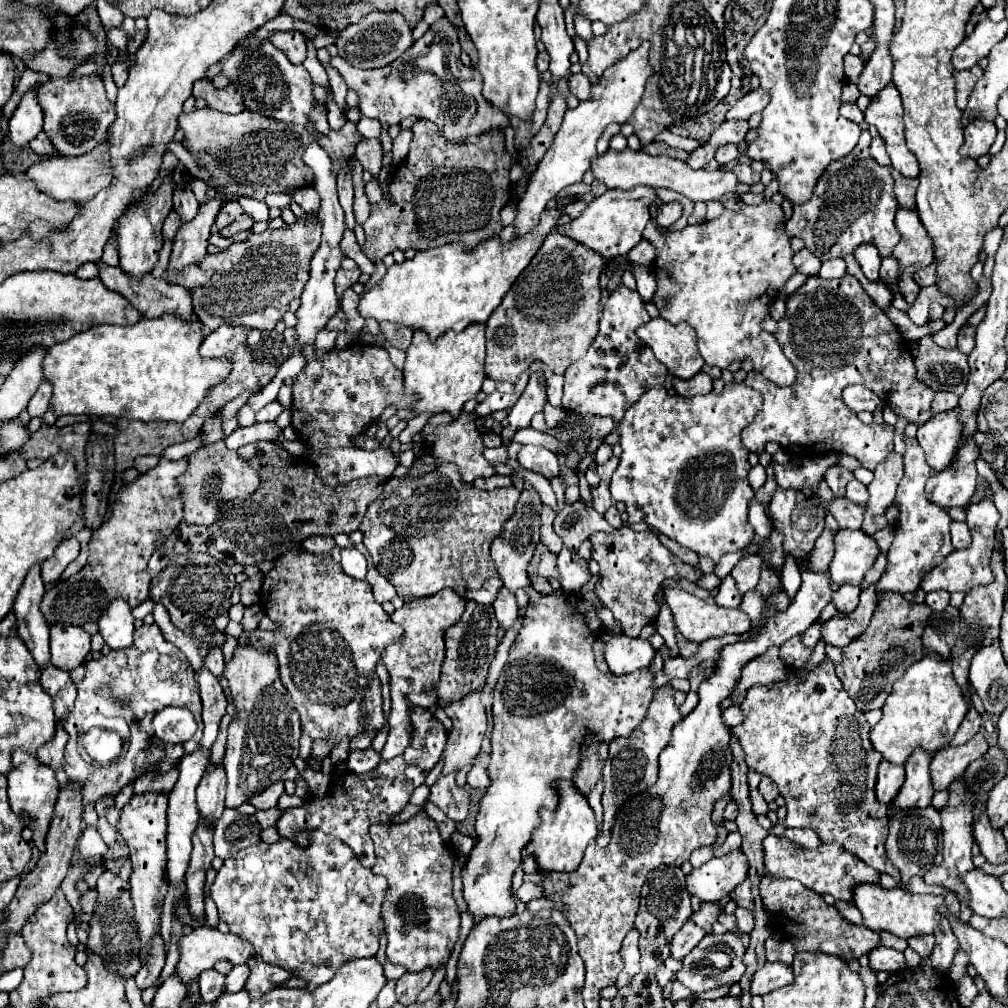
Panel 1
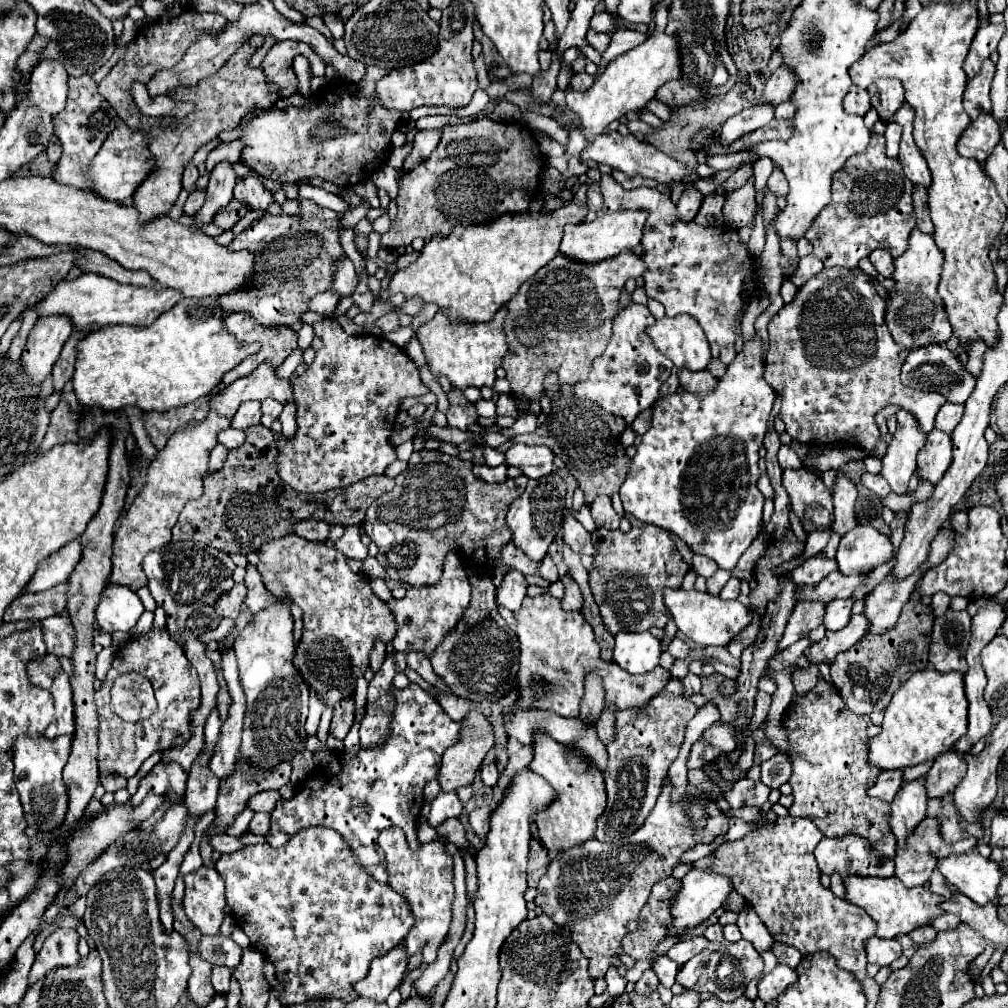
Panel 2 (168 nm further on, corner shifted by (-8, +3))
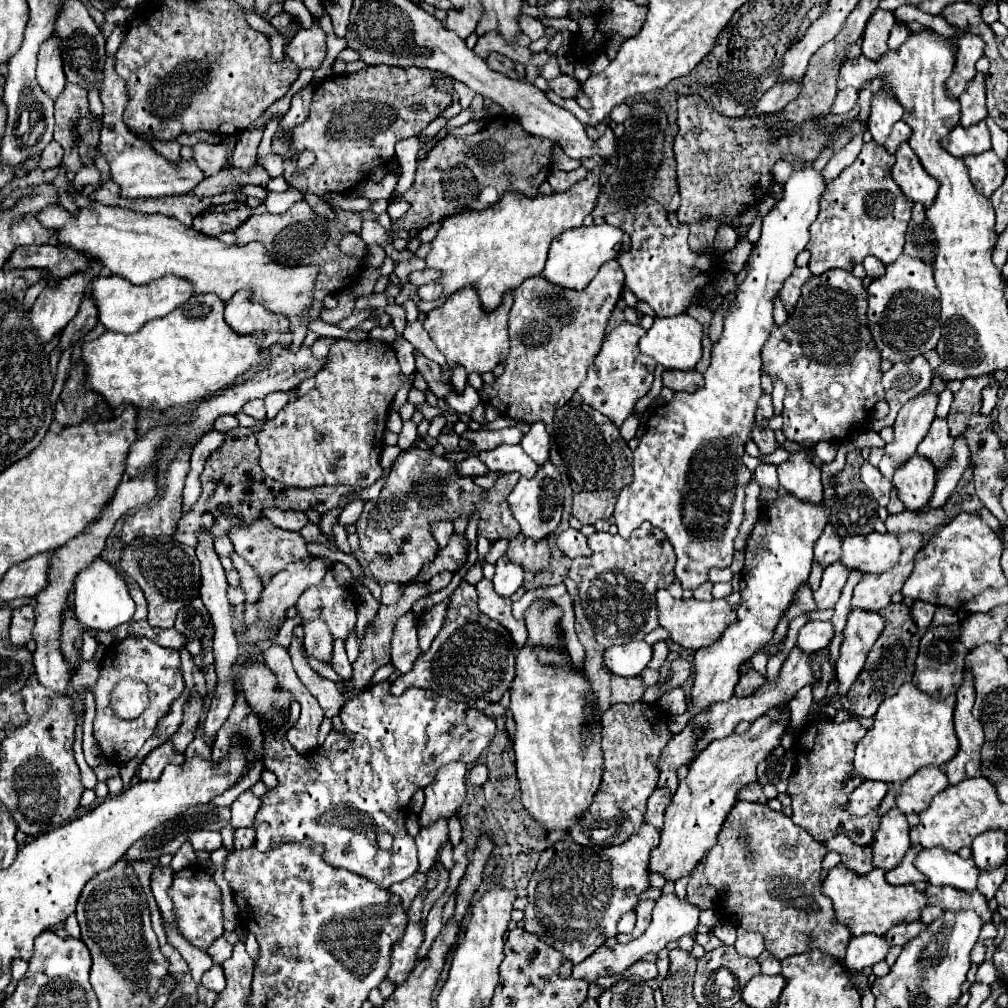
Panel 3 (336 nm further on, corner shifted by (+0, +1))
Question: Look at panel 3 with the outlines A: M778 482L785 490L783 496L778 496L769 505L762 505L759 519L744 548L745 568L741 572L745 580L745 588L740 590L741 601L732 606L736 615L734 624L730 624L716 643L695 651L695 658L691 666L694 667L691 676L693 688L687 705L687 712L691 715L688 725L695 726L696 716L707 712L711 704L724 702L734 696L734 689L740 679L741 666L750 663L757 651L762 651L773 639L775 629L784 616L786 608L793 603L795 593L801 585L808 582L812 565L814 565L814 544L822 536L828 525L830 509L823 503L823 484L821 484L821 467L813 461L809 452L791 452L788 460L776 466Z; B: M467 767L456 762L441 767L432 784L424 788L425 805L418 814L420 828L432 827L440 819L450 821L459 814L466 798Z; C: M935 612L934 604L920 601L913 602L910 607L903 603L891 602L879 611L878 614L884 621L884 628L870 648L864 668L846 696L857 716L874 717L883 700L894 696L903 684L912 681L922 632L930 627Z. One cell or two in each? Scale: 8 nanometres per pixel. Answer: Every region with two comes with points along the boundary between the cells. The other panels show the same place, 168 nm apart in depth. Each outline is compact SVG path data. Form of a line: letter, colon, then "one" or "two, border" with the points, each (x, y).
A: two, border (786, 492), (792, 493), (798, 499), (810, 500), (812, 502), (822, 501)
B: one
C: two, border (910, 607), (909, 613), (912, 622), (921, 632)

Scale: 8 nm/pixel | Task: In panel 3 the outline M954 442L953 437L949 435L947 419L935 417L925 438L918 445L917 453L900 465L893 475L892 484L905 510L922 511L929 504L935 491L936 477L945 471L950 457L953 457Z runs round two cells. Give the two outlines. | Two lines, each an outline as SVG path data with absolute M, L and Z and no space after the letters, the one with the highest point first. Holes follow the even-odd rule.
M935 417L925 438L918 445L916 454L929 460L938 477L945 471L950 457L953 457L954 442L953 437L949 435L947 419Z
M915 453L895 471L892 484L905 510L922 511L933 497L936 470L929 460Z

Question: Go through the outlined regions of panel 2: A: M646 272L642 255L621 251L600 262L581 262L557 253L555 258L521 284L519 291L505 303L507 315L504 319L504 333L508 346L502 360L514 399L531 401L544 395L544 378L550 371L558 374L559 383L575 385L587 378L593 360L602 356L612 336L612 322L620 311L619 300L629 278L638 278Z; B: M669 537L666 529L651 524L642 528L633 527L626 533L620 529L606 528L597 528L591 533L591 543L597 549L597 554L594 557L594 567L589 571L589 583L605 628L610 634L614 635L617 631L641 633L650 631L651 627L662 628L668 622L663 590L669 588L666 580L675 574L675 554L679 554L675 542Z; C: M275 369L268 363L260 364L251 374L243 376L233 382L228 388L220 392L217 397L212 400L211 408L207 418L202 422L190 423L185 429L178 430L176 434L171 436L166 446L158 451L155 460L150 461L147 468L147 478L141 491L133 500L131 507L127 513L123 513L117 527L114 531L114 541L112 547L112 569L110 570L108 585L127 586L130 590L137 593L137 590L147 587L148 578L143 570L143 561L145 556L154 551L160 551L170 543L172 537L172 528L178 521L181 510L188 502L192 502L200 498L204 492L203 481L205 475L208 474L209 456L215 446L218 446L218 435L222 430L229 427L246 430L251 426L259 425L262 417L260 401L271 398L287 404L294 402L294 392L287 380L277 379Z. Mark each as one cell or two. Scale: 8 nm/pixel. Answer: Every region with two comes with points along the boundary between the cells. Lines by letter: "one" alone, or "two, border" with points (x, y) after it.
A: one
B: one
C: two, border (259, 401), (243, 401), (232, 416), (231, 426)

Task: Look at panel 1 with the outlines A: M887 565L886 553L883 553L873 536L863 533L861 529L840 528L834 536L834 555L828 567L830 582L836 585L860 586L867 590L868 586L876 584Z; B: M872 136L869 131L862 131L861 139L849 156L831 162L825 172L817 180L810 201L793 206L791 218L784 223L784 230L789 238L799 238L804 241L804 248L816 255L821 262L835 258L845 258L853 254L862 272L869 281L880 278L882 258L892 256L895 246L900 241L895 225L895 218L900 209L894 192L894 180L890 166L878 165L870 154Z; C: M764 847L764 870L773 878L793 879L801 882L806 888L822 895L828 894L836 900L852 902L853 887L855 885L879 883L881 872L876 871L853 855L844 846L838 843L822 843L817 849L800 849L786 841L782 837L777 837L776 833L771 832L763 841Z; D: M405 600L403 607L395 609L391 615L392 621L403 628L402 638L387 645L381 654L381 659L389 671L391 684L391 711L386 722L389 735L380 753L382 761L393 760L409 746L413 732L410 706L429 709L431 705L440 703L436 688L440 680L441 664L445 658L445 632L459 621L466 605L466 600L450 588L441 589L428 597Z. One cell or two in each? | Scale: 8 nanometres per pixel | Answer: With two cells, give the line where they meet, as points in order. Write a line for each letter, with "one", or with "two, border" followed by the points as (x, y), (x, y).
A: two, border (881, 551), (864, 575), (860, 586)
B: two, border (851, 253), (860, 244), (870, 243), (882, 257)
C: one
D: one

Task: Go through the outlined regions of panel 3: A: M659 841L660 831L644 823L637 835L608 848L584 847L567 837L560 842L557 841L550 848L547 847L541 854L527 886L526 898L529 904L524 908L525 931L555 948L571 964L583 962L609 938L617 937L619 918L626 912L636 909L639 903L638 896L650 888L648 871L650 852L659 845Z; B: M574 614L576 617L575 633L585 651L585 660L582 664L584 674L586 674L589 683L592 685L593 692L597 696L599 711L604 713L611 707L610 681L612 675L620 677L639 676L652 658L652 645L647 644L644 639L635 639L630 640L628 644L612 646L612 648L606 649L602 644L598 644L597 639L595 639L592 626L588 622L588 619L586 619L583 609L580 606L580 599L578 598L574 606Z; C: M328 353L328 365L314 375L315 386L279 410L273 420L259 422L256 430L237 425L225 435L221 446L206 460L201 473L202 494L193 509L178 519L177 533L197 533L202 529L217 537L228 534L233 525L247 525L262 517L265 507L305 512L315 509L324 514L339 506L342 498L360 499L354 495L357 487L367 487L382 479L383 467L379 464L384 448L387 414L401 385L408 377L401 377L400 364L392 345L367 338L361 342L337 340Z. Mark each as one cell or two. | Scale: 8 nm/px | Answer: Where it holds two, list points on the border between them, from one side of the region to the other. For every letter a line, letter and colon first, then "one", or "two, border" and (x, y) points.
A: one
B: two, border (606, 649), (603, 653), (603, 662), (612, 674)
C: two, border (256, 429), (259, 465), (270, 477), (287, 485), (297, 487), (343, 484), (354, 488)

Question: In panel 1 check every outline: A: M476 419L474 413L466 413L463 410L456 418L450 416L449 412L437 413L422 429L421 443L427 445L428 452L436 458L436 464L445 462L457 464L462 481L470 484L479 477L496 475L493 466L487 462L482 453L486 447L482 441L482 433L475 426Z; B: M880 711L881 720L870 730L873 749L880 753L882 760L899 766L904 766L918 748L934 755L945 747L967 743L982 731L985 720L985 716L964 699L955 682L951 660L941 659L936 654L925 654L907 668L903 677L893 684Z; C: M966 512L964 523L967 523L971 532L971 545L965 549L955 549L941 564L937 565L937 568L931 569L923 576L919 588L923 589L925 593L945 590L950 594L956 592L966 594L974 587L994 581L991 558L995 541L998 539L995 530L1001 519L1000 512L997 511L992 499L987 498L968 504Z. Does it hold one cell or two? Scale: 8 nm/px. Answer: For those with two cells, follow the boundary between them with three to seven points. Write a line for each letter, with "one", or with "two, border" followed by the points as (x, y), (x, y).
A: one
B: two, border (971, 707), (952, 736), (949, 742), (950, 745)
C: one

